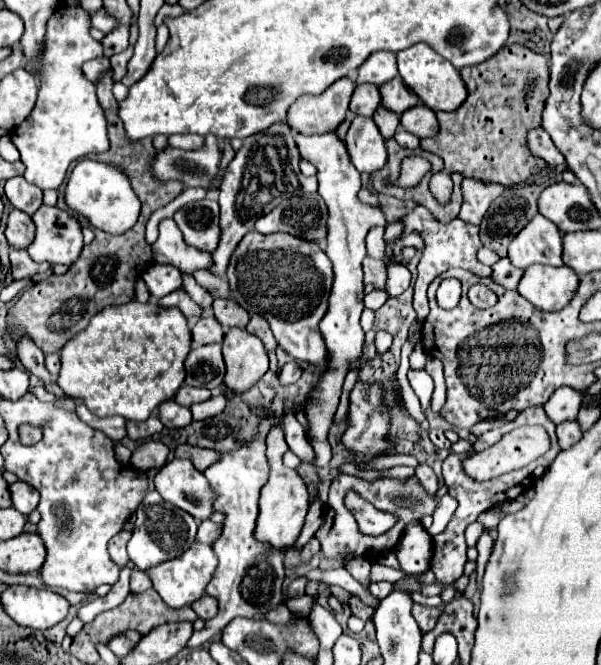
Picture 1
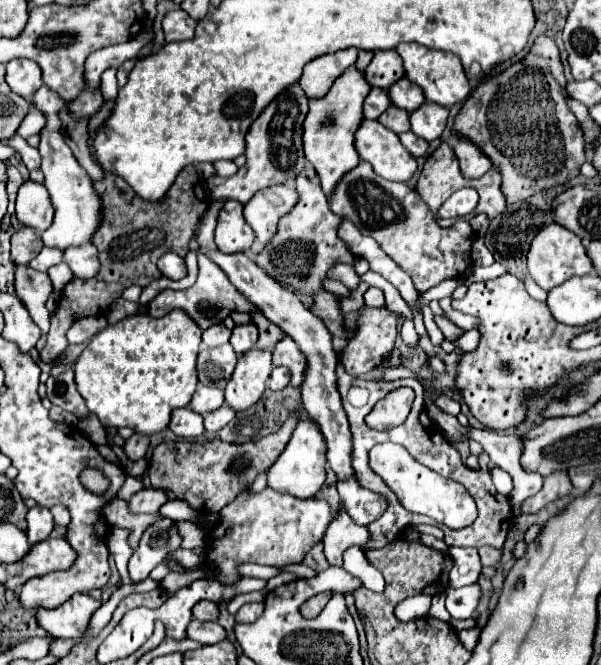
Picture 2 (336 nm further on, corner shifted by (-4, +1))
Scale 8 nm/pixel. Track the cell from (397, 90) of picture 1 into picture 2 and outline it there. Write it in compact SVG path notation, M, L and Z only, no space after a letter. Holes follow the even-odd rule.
M402 77L400 81L396 81L390 89L390 99L392 99L392 105L400 107L400 109L406 109L406 111L414 111L418 109L426 99L424 99L424 93L420 91L420 87L416 87L416 83L412 83L408 77Z

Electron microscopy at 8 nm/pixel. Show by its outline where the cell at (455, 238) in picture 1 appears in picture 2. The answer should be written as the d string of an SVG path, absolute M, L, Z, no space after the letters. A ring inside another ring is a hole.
M360 161L330 195L330 211L350 219L362 231L392 257L414 281L418 291L442 283L444 279L458 279L472 265L470 245L474 241L472 227L466 219L458 219L452 227L444 229L436 223L422 197L406 183L392 183L380 179L366 161Z

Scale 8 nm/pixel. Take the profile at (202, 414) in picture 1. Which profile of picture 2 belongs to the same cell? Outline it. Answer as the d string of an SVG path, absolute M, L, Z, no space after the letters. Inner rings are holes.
M222 405L220 409L204 415L204 427L206 427L206 431L216 433L216 431L220 431L222 427L226 427L232 419L234 419L234 411L232 411L228 405Z

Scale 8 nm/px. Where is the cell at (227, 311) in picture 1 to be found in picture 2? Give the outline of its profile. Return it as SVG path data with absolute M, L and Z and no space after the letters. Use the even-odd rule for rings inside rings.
M250 323L250 325L236 325L232 329L230 345L234 347L234 351L238 355L244 355L246 351L256 347L256 339L258 339L258 327L254 323Z

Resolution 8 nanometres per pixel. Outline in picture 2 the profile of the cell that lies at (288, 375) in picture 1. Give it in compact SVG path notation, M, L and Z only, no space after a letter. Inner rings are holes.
M274 367L272 375L270 375L270 383L268 387L272 391L282 391L284 387L290 385L290 371L286 367Z

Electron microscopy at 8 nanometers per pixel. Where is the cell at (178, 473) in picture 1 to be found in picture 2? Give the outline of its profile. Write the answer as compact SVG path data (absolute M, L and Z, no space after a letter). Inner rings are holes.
M142 489L128 501L128 511L138 513L158 513L160 505L166 503L166 495L162 489Z

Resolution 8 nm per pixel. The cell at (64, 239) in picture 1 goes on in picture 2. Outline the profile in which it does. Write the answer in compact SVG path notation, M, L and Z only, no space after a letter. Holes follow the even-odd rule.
M92 243L80 245L80 247L70 247L64 251L64 261L72 269L72 273L80 279L92 279L96 275L98 267L98 251Z

